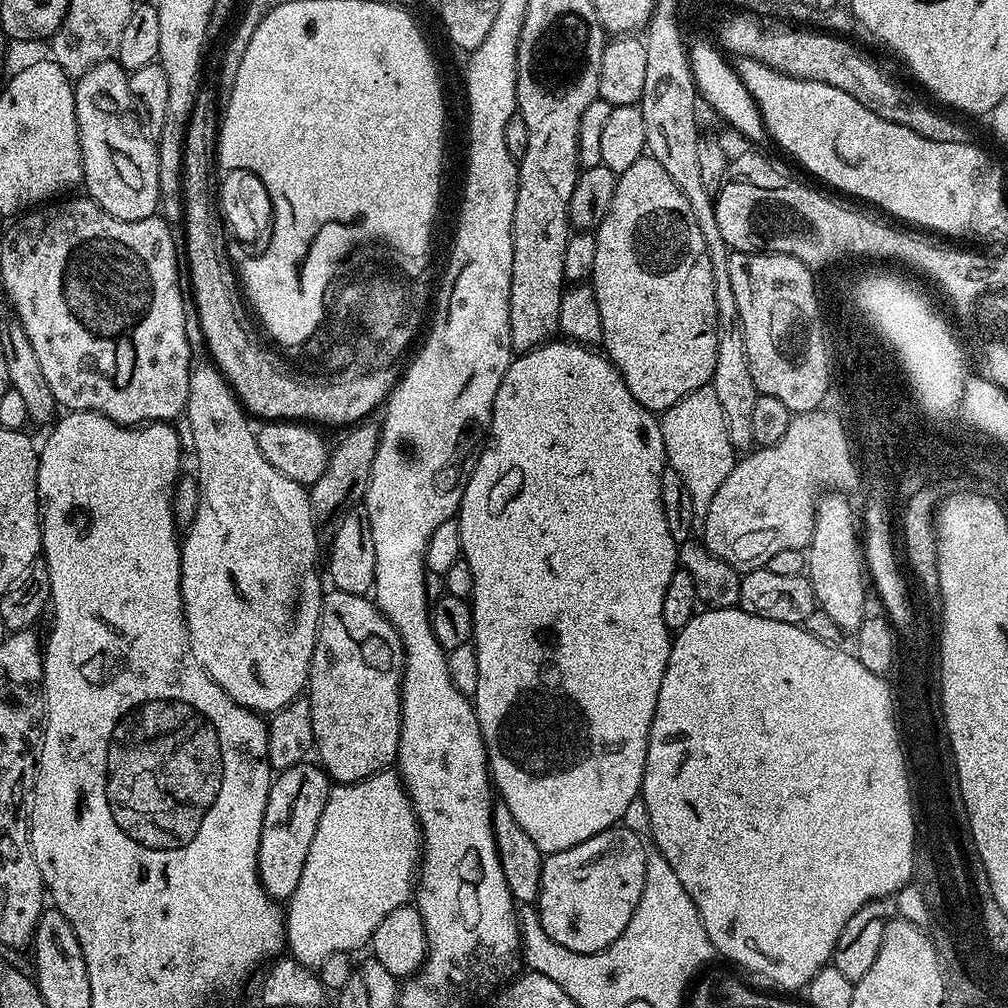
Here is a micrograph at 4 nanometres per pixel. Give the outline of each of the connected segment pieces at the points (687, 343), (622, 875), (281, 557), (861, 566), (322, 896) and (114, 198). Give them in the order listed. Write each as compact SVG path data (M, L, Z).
M649 154L619 173L610 210L594 235L596 249L590 283L602 314L603 351L622 374L630 394L634 394L638 403L653 414L662 414L686 398L686 394L705 387L714 374L718 328L714 273L705 239L690 210L690 202L674 179Z
M617 826L594 834L594 838L586 838L586 842L578 842L578 846L570 850L545 855L538 911L542 930L546 930L558 946L566 946L571 952L602 952L626 930L638 906L638 898L642 898L646 878L648 848L640 840L643 840L641 833Z
M193 359L190 370L190 394L188 395L188 407L186 409L186 421L188 420L188 432L192 435L192 448L196 451L196 472L200 501L196 507L196 515L187 525L188 537L183 537L180 545L180 598L184 602L184 620L188 624L188 637L194 658L210 674L234 702L238 702L243 708L249 708L252 712L271 714L279 708L285 708L291 700L296 699L305 691L308 683L308 671L316 645L316 631L320 625L320 604L324 600L325 589L320 588L320 576L322 580L322 568L316 565L316 520L312 507L312 497L309 489L303 484L294 482L282 474L282 470L274 470L262 450L258 450L256 432L248 425L249 417L246 415L243 404L236 399L232 387L228 385L228 379L216 369L211 359Z
M824 494L816 501L816 520L812 523L812 540L809 542L806 549L806 575L808 581L812 583L812 589L816 595L816 603L822 610L826 610L826 614L830 614L830 618L834 618L834 622L838 622L838 626L845 632L845 634L854 634L860 629L860 623L866 618L866 611L864 612L864 603L868 600L868 590L870 594L869 585L866 583L866 565L865 565L865 553L862 551L862 540L858 535L856 537L856 522L858 526L858 520L852 517L852 504L847 500L847 495L844 494Z
M395 771L379 772L357 784L336 784L328 793L322 818L318 818L318 830L314 830L314 842L310 842L310 854L306 854L298 890L286 901L286 948L291 959L319 970L330 954L352 954L355 948L363 944L365 947L374 930L378 930L378 922L382 922L390 910L405 907L413 899L421 855L420 823L404 789L404 781Z
M115 59L104 60L90 70L86 70L75 81L76 117L78 118L78 142L84 167L83 187L88 187L87 195L96 201L106 214L119 220L141 220L157 215L160 206L158 190L158 154L156 145L144 135L140 121L133 111L132 95L128 89L129 73Z

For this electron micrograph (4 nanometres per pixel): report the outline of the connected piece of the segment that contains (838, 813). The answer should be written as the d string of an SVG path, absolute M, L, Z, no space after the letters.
M737 606L737 607L734 607L734 608L708 608L708 609L707 609L707 610L700 610L700 611L697 611L697 614L696 614L696 616L695 616L695 617L694 617L694 618L690 618L690 622L686 622L686 626L682 626L682 627L681 627L681 628L680 628L680 629L679 629L679 630L678 630L678 631L677 631L677 632L676 632L676 633L675 633L675 636L674 636L674 639L673 639L673 642L672 642L672 649L671 649L671 650L670 650L670 658L669 658L669 659L668 659L668 661L667 661L667 662L666 662L666 674L662 674L662 690L658 690L658 706L657 706L657 707L656 707L656 709L655 709L655 710L654 710L654 718L653 718L653 719L652 719L652 725L651 725L651 726L650 726L650 734L649 734L649 735L648 735L648 753L647 753L647 754L646 754L646 766L645 766L645 767L644 767L644 781L643 781L643 782L642 782L642 786L641 786L641 787L640 787L640 796L641 796L641 797L642 797L642 799L644 799L644 801L645 801L645 802L646 802L646 810L647 810L647 811L648 811L648 813L649 813L649 814L650 814L650 826L651 826L651 827L652 827L652 830L651 830L651 833L650 833L650 839L652 839L652 841L651 841L651 843L652 843L652 844L653 844L653 845L654 845L654 846L655 846L655 847L656 847L656 848L657 848L657 849L658 849L658 850L659 850L659 851L660 851L660 853L661 853L661 854L662 854L662 858L666 858L666 862L670 862L670 866L671 866L671 868L672 868L672 869L673 869L673 870L674 870L674 874L678 874L678 882L682 882L682 886L686 886L686 894L690 894L690 898L694 898L694 902L695 902L695 903L696 903L696 905L697 905L697 906L698 906L698 914L699 914L699 915L700 915L700 917L701 917L701 918L702 918L702 926L706 926L706 934L707 934L707 935L708 935L708 937L709 937L709 938L710 938L710 942L711 942L711 943L712 943L712 947L713 947L713 949L715 949L715 951L716 951L716 952L717 952L717 953L719 953L719 955L720 955L720 952L721 952L721 954L722 954L722 955L724 955L724 956L725 956L725 958L726 958L726 959L728 959L728 960L733 960L733 962L734 962L734 963L736 963L736 964L741 964L741 966L742 966L742 967L744 967L744 968L749 968L749 970L750 970L750 971L752 971L752 972L757 972L757 974L758 974L758 975L760 975L760 976L765 976L765 978L766 978L766 979L768 979L768 980L773 980L773 982L774 982L774 983L776 983L776 984L777 984L777 986L778 986L778 987L780 987L780 988L800 988L800 990L804 990L804 989L807 989L807 986L808 986L808 983L809 983L809 982L810 982L810 981L812 981L812 979L813 979L813 978L814 978L814 974L818 974L818 970L822 970L822 969L823 969L823 968L825 968L825 966L826 966L826 965L827 965L827 964L828 964L828 963L829 963L829 961L831 961L831 958L832 958L832 951L833 951L833 950L834 950L834 946L835 946L835 945L836 945L836 943L837 943L837 942L838 942L838 934L842 934L842 926L846 926L846 922L850 922L850 918L854 918L854 914L855 914L855 913L856 913L856 912L857 912L857 911L858 911L858 910L862 910L862 906L863 906L863 905L864 905L864 904L868 904L868 903L870 903L870 901L872 901L872 900L884 900L884 899L885 899L885 898L888 898L888 895L889 895L889 897L891 897L891 896L892 896L892 895L893 895L893 894L896 894L896 893L898 893L898 892L899 892L899 890L900 890L900 889L901 889L901 888L903 888L903 886L905 886L905 885L907 885L907 884L908 884L908 883L909 883L909 881L911 881L911 880L912 880L912 879L913 879L913 876L914 876L914 875L913 875L913 861L914 861L914 860L915 860L915 859L916 859L916 857L917 857L917 847L918 847L918 837L917 837L917 833L916 833L916 822L915 822L915 815L914 815L914 814L913 814L913 812L912 812L912 808L913 808L913 801L912 801L912 787L913 787L913 785L912 785L912 784L911 784L911 783L910 783L910 779L909 779L909 775L908 775L908 774L907 774L907 772L906 772L906 771L904 771L904 767L902 767L902 752L903 752L903 751L904 751L904 750L905 750L905 745L904 745L904 744L903 744L903 743L900 743L900 742L902 742L902 735L901 735L901 732L900 732L900 731L899 731L899 730L898 730L898 729L896 729L896 728L895 728L895 722L894 722L894 716L895 716L895 714L896 714L896 712L897 712L897 711L898 711L898 708L897 708L897 705L896 705L896 704L895 704L895 703L894 703L894 700L893 700L893 704L892 704L892 694L893 694L893 698L894 698L894 692L893 692L893 689L892 689L892 688L891 688L891 690L892 690L892 692L891 692L891 690L890 690L890 689L888 689L888 686L890 686L890 684L889 684L889 681L888 681L888 680L887 680L887 679L885 679L885 678L884 678L884 677L883 677L883 676L880 676L880 675L878 675L878 674L877 674L877 673L872 673L872 672L871 672L871 671L870 671L870 670L866 670L866 666L862 666L862 662L861 662L861 661L860 661L860 659L859 659L859 658L857 658L857 657L856 657L856 656L855 656L855 655L854 655L854 654L853 654L853 653L852 653L852 652L851 652L851 651L848 651L848 652L844 652L844 651L845 651L845 649L844 649L844 648L843 648L843 647L839 647L839 648L835 648L835 647L834 647L834 646L826 646L826 642L818 642L818 638L814 638L814 634L810 634L810 633L809 633L809 632L808 632L808 631L807 631L807 630L806 630L806 629L804 629L804 627L802 627L802 626L801 626L801 625L799 625L799 624L787 624L787 623L786 623L786 622L774 622L774 621L773 621L773 620L771 620L771 619L770 619L770 618L758 618L758 617L757 617L757 616L755 616L755 615L754 615L754 614L746 614L746 613L745 613L745 612L744 612L744 611L742 611L742 610L741 610L741 609L740 609L740 607L738 607L738 606Z

